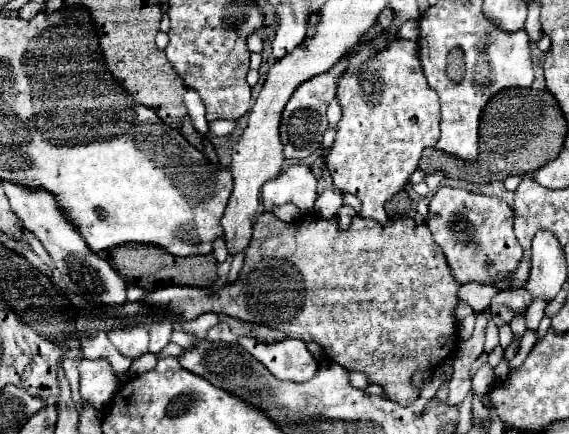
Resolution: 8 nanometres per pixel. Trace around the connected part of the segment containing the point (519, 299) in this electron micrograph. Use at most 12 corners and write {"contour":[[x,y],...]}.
{"contour":[[505,290],[491,300],[497,326],[525,312],[529,290]]}

